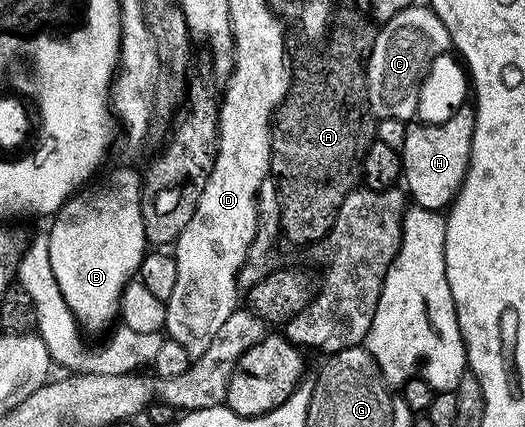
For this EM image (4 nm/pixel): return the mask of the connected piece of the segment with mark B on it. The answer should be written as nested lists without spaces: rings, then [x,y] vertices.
[[[117,168],[94,188],[86,187],[70,196],[52,221],[53,230],[48,233],[51,266],[59,290],[82,329],[97,332],[118,319],[125,285],[134,279],[146,256],[141,178],[142,173],[133,168]]]

